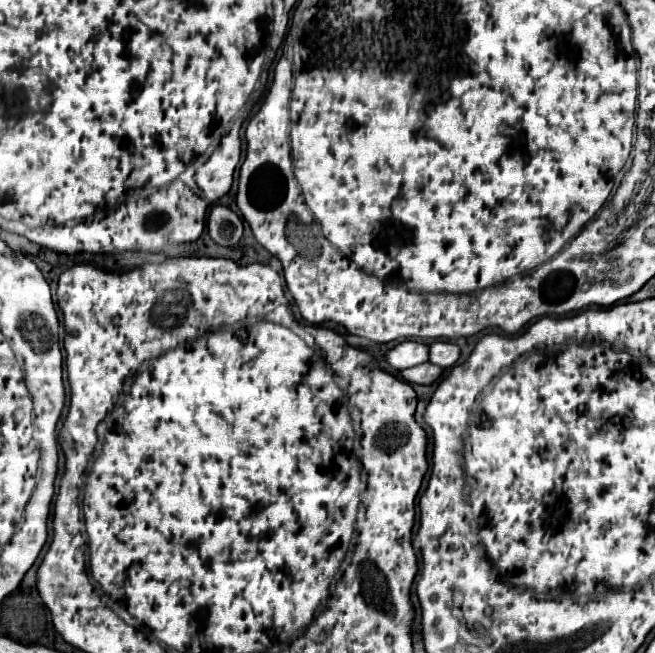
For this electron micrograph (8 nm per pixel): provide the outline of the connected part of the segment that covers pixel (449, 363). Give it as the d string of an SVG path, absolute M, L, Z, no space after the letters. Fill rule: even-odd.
M434 342L430 346L430 362L440 368L452 368L460 358L460 348L454 342Z

